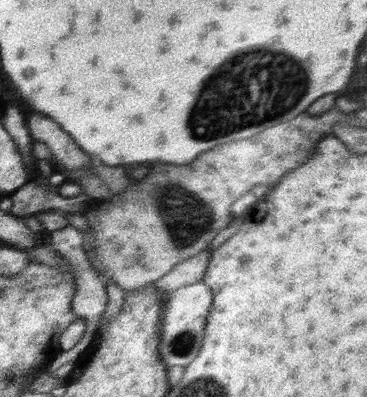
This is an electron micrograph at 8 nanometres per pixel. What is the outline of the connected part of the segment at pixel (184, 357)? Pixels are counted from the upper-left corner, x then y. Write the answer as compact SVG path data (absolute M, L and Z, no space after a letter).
M201 280L188 286L177 288L165 298L165 309L161 316L161 335L158 352L168 368L188 366L196 358L204 338L204 325L211 309L213 292Z

